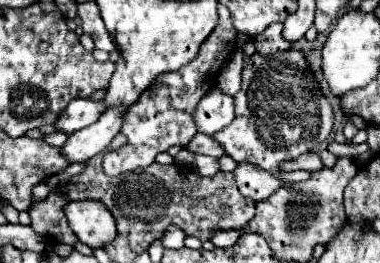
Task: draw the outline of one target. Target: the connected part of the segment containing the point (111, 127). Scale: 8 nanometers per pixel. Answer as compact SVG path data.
M123 105L109 107L99 117L99 121L69 135L67 143L63 145L63 155L69 159L69 163L87 161L93 155L101 153L111 143L111 139L119 133L125 111L127 111L127 107L123 107Z

